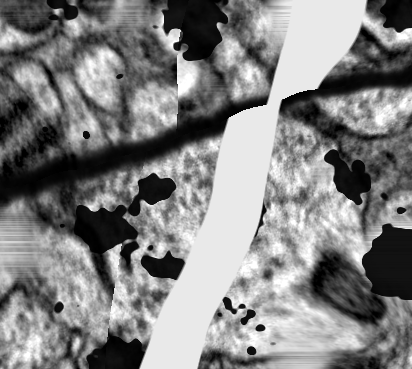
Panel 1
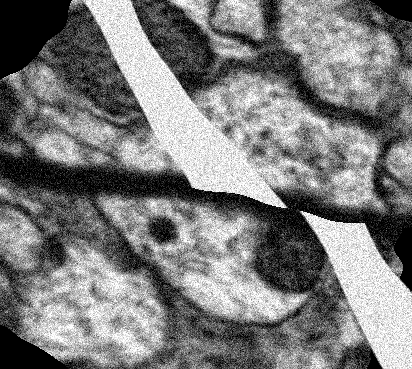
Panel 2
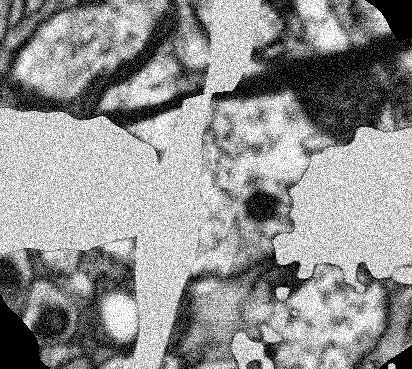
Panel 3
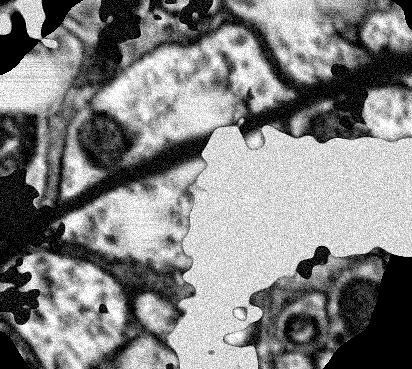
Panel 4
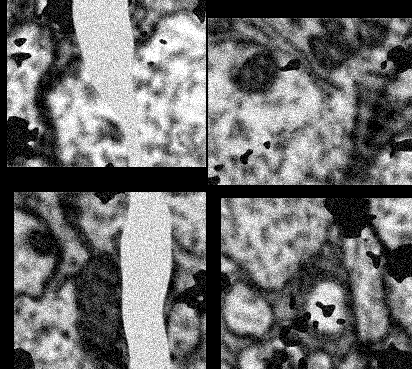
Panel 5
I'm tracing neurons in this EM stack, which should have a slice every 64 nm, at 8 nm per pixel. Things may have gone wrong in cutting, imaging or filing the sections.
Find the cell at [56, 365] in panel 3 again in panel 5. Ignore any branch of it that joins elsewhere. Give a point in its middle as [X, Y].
[318, 368]

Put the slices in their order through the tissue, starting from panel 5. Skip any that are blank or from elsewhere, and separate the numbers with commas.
5, 1, 4, 2, 3

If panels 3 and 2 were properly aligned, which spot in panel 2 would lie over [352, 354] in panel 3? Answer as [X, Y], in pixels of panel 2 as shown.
[85, 348]

